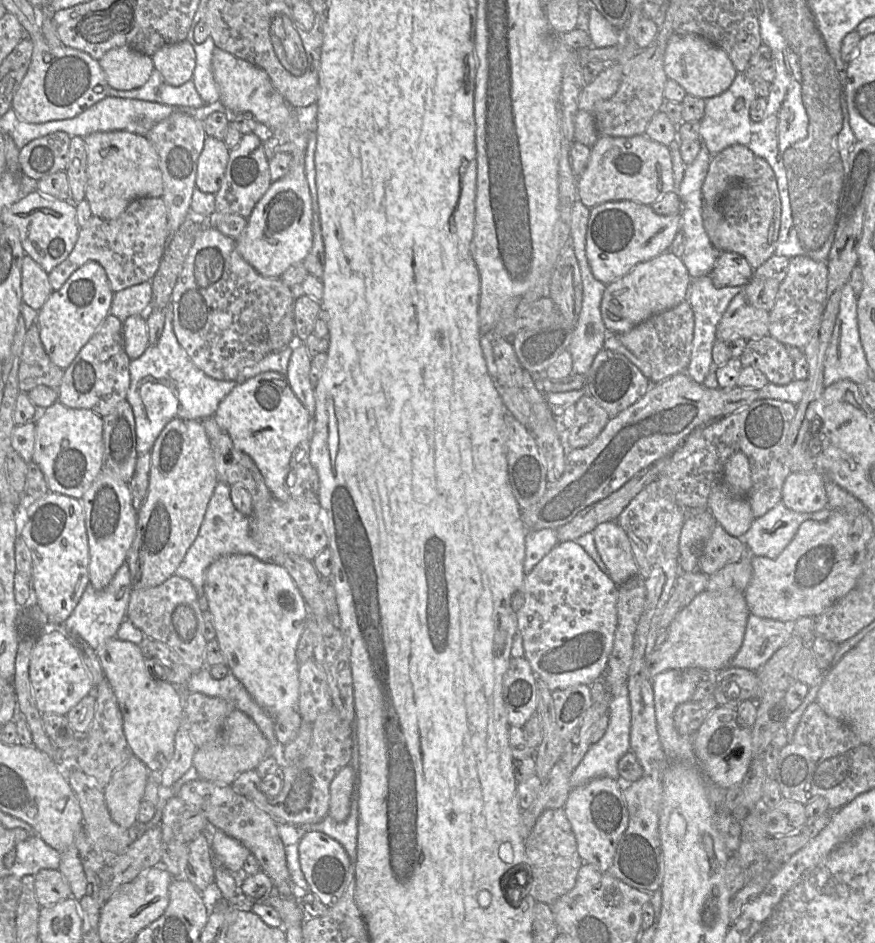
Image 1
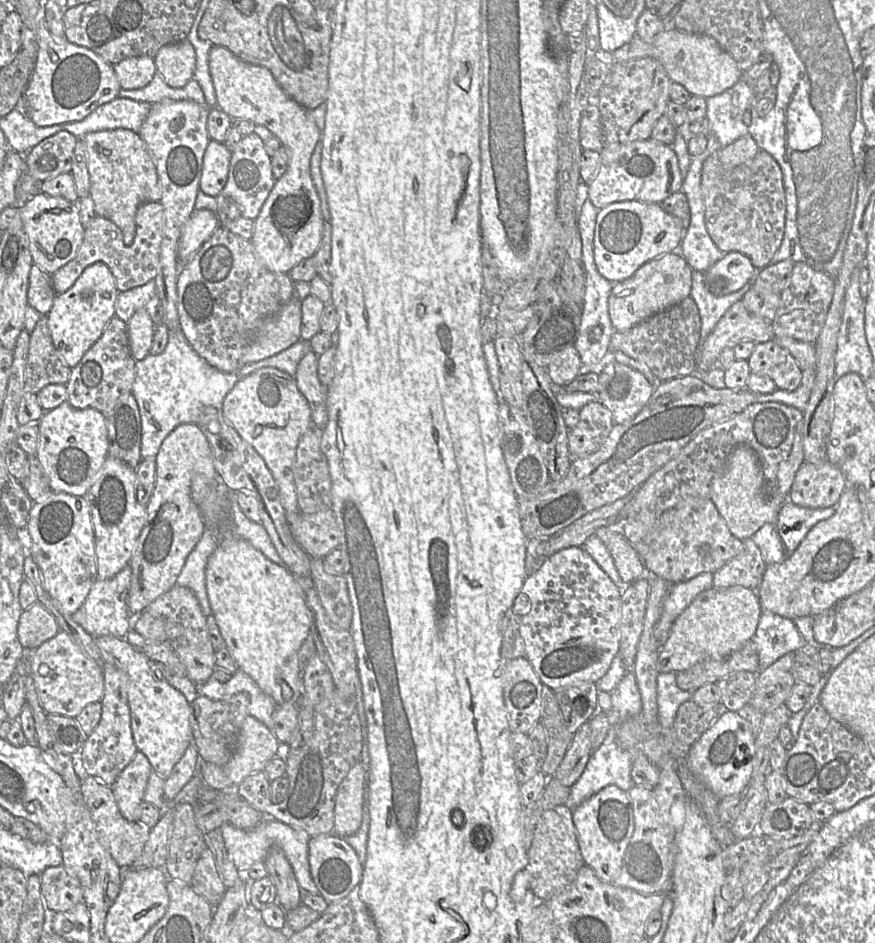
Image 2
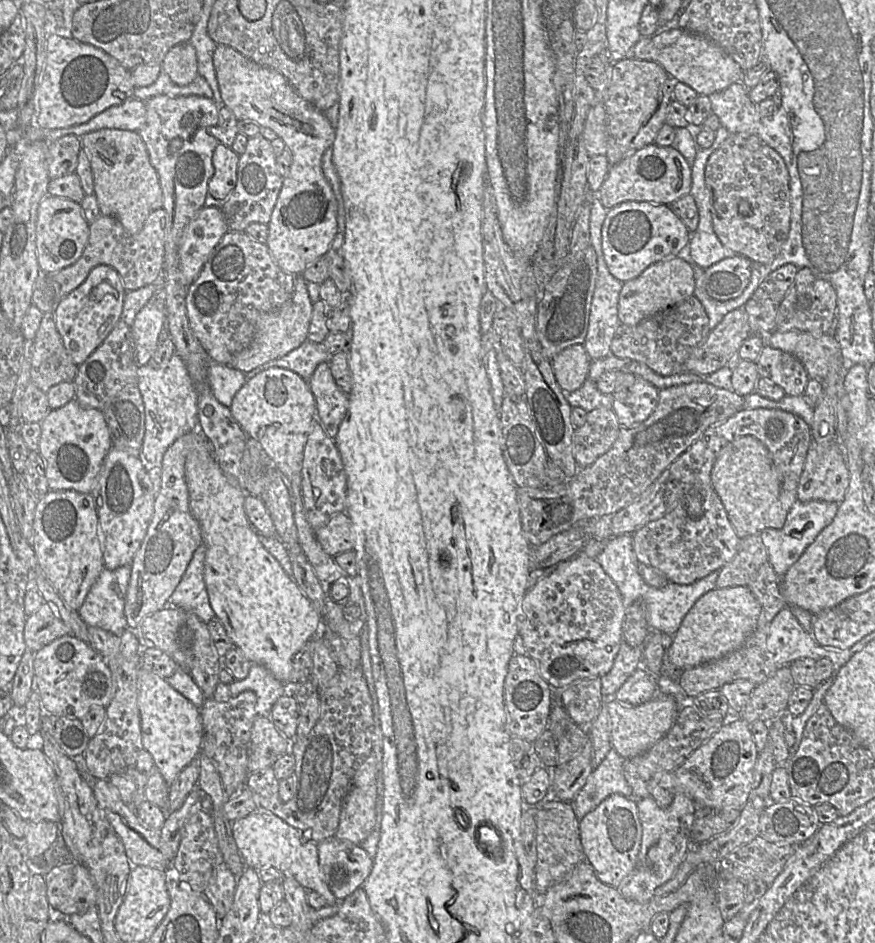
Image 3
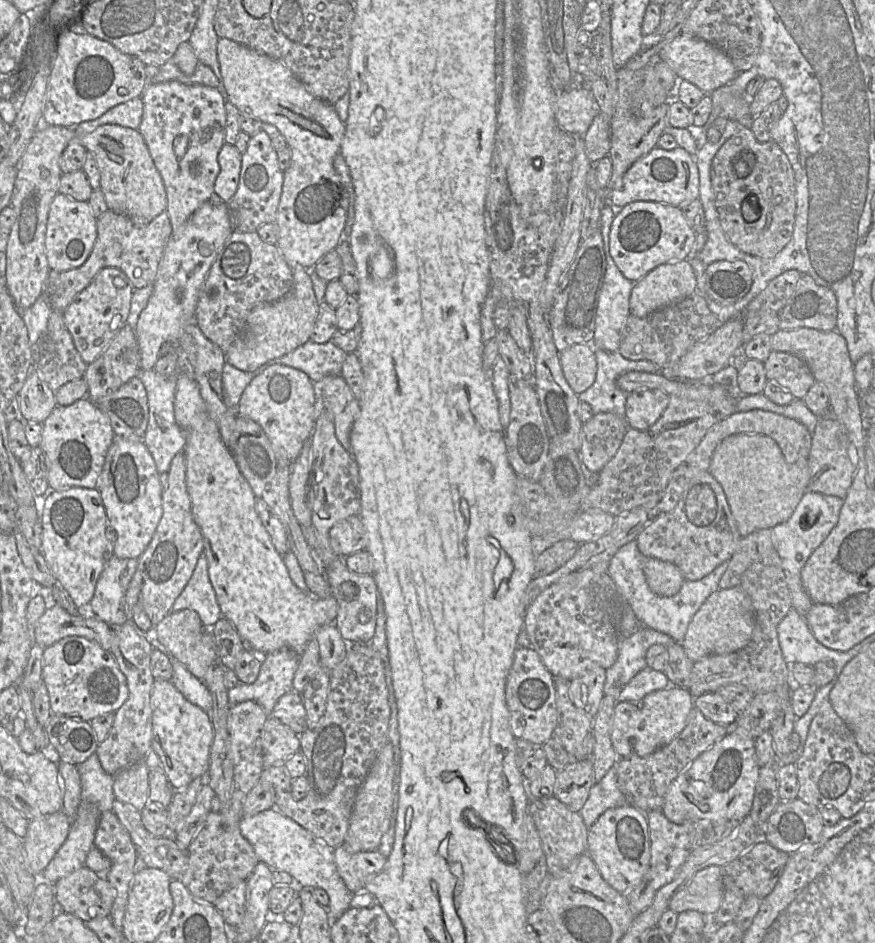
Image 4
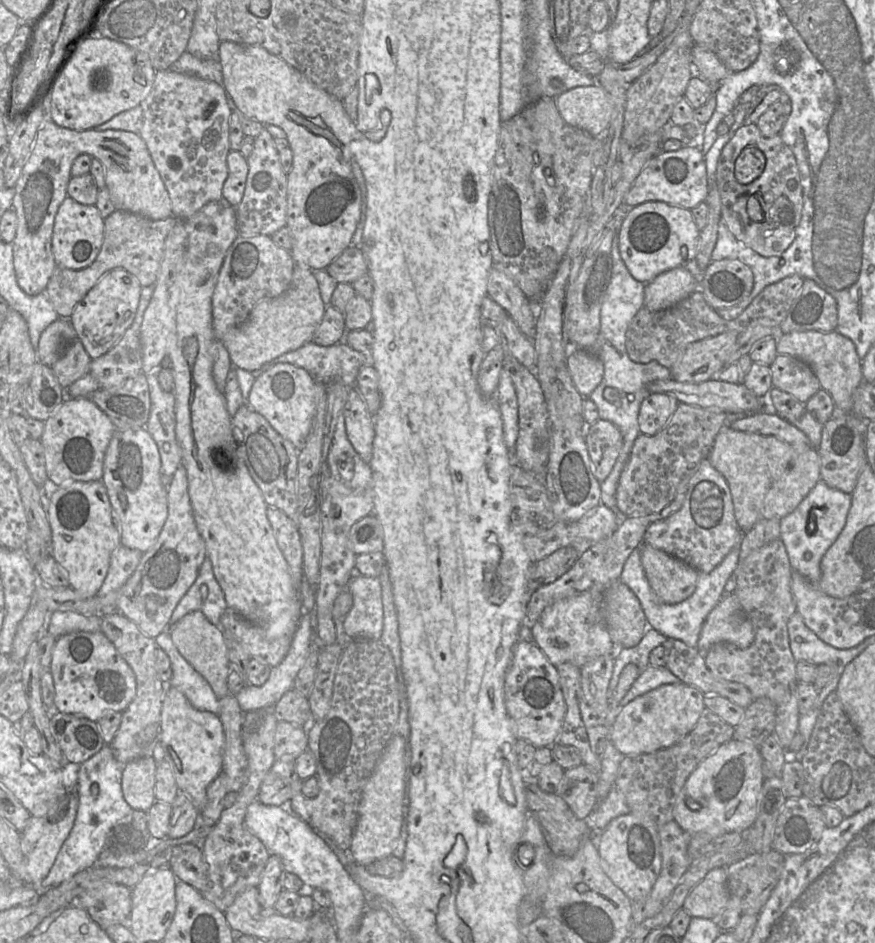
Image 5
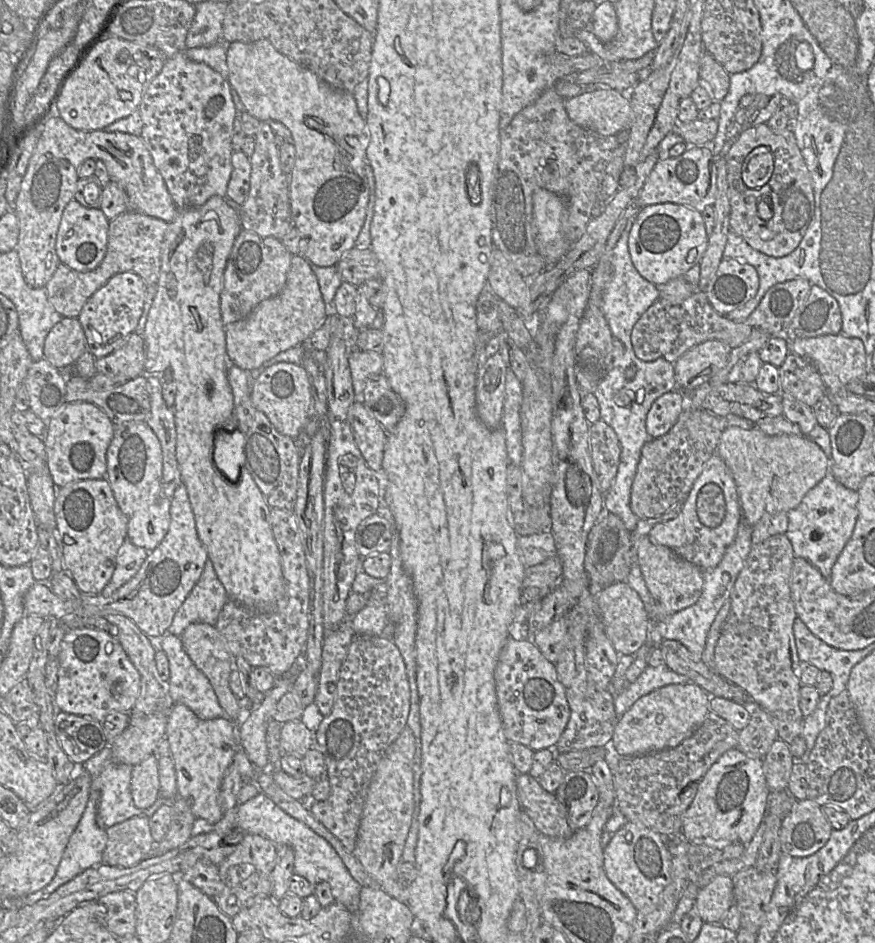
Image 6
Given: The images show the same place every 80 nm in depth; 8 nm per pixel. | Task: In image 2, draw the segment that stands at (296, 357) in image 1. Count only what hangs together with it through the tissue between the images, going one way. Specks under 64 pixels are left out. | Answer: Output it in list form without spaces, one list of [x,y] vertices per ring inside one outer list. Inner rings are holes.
[[[312,351],[308,352],[300,361],[294,378],[309,404],[312,423],[323,429],[328,421],[327,387],[318,377],[318,357]]]

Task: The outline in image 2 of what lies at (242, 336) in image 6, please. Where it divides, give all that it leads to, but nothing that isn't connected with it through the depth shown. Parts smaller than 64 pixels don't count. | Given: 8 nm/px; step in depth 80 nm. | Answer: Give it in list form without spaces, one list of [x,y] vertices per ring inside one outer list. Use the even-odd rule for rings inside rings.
[[[295,296],[275,315],[265,319],[259,326],[253,343],[242,355],[240,365],[246,366],[272,357],[301,340],[302,300]]]

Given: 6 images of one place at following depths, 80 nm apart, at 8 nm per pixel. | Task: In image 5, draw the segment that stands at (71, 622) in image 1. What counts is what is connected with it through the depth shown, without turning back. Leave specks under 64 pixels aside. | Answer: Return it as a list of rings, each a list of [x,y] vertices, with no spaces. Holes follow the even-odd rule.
[[[120,545],[112,555],[107,576],[98,592],[98,596],[119,590],[136,571],[144,553]]]

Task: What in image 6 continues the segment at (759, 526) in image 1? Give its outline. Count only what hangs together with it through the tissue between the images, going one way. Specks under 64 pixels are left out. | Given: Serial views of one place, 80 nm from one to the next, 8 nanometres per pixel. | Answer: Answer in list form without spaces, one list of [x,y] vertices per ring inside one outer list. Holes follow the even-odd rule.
[[[828,474],[804,496],[796,508],[787,513],[785,535],[792,544],[794,556],[808,560],[827,579],[853,533],[858,516],[858,499],[857,491],[844,487]]]

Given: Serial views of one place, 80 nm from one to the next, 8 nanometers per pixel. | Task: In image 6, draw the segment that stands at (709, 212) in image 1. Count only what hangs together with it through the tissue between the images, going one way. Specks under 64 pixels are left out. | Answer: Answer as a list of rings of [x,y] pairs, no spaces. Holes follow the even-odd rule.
[[[766,124],[743,129],[725,155],[727,165],[728,197],[730,202],[730,231],[740,236],[753,249],[771,256],[784,257],[793,252],[802,241],[815,209],[813,183],[805,160],[790,127],[782,132],[772,131]],[[757,147],[767,147],[774,158],[770,180],[760,188],[748,188],[742,180],[742,167],[746,157]]]

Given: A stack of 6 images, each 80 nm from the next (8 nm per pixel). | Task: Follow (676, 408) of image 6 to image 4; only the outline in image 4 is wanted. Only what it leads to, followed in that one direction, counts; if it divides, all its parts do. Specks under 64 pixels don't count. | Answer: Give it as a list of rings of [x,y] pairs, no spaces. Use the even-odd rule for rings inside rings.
[[[658,389],[628,393],[625,405],[628,426],[637,430],[649,429],[661,417],[669,401],[670,396]]]

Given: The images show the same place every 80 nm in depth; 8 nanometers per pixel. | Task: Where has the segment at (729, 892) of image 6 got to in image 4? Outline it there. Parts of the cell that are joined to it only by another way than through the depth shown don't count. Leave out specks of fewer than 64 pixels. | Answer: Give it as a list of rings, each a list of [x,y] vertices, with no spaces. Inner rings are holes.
[[[708,866],[698,871],[683,889],[672,896],[668,909],[675,913],[692,910],[712,917],[722,903],[723,894],[722,867]]]

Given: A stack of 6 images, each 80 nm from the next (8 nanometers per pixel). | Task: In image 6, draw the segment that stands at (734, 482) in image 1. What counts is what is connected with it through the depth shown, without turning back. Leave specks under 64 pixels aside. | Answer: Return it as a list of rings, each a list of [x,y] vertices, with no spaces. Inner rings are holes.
[[[727,426],[715,452],[729,468],[735,481],[741,507],[742,521],[753,527],[764,515],[788,513],[796,508],[804,496],[829,474],[830,458],[808,436],[767,435],[758,428],[742,429]]]

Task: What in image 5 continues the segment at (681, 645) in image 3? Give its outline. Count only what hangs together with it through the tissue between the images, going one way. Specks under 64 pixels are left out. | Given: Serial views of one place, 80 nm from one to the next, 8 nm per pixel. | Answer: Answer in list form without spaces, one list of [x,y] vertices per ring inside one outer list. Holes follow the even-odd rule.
[[[726,593],[707,616],[696,648],[706,653],[717,643],[729,643],[746,649],[754,637],[754,626],[744,614],[738,599],[733,593]]]

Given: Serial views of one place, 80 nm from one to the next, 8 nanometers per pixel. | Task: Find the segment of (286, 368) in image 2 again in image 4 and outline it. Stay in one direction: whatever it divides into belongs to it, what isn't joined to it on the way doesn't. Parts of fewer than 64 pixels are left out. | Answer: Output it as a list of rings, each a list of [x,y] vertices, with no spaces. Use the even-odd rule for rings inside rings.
[[[311,339],[296,348],[291,353],[271,361],[268,361],[269,367],[275,364],[286,365],[303,371],[313,383],[321,382],[325,377],[332,375],[341,375],[341,370],[348,353],[336,346],[333,342],[324,344],[315,343]]]

